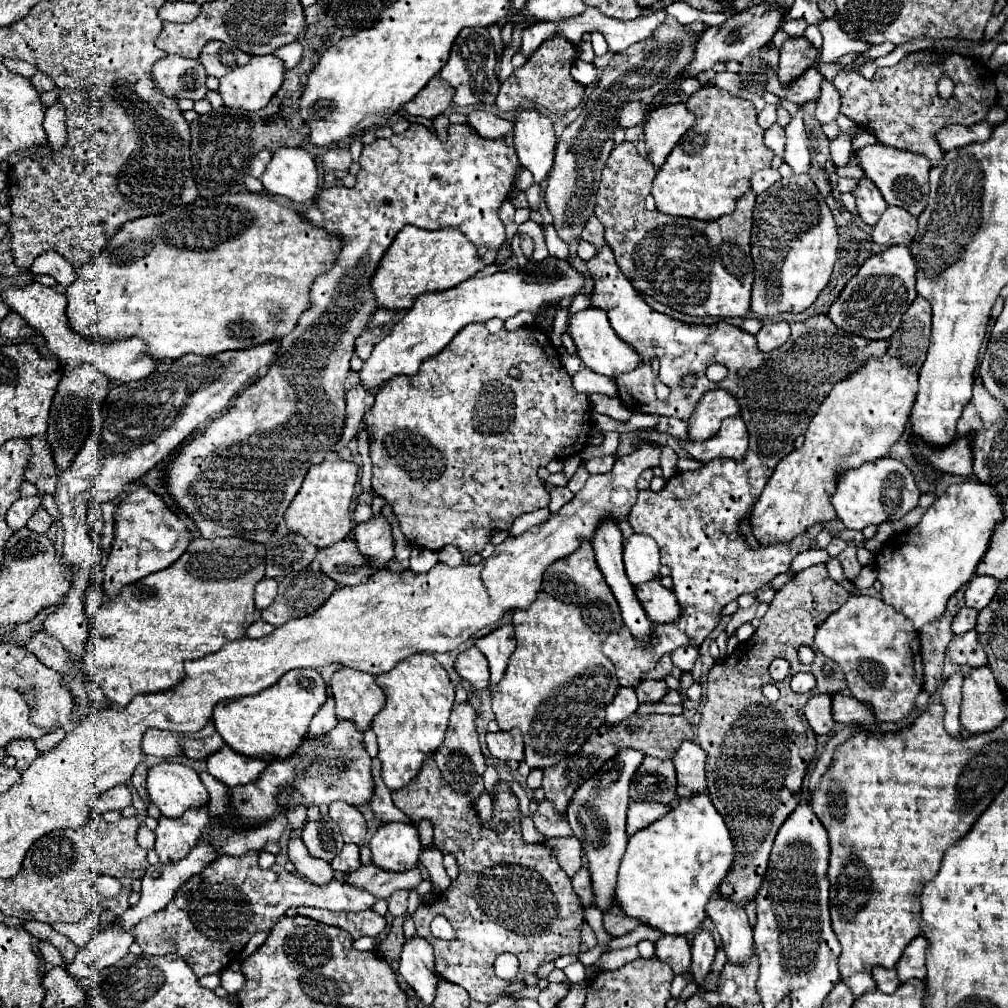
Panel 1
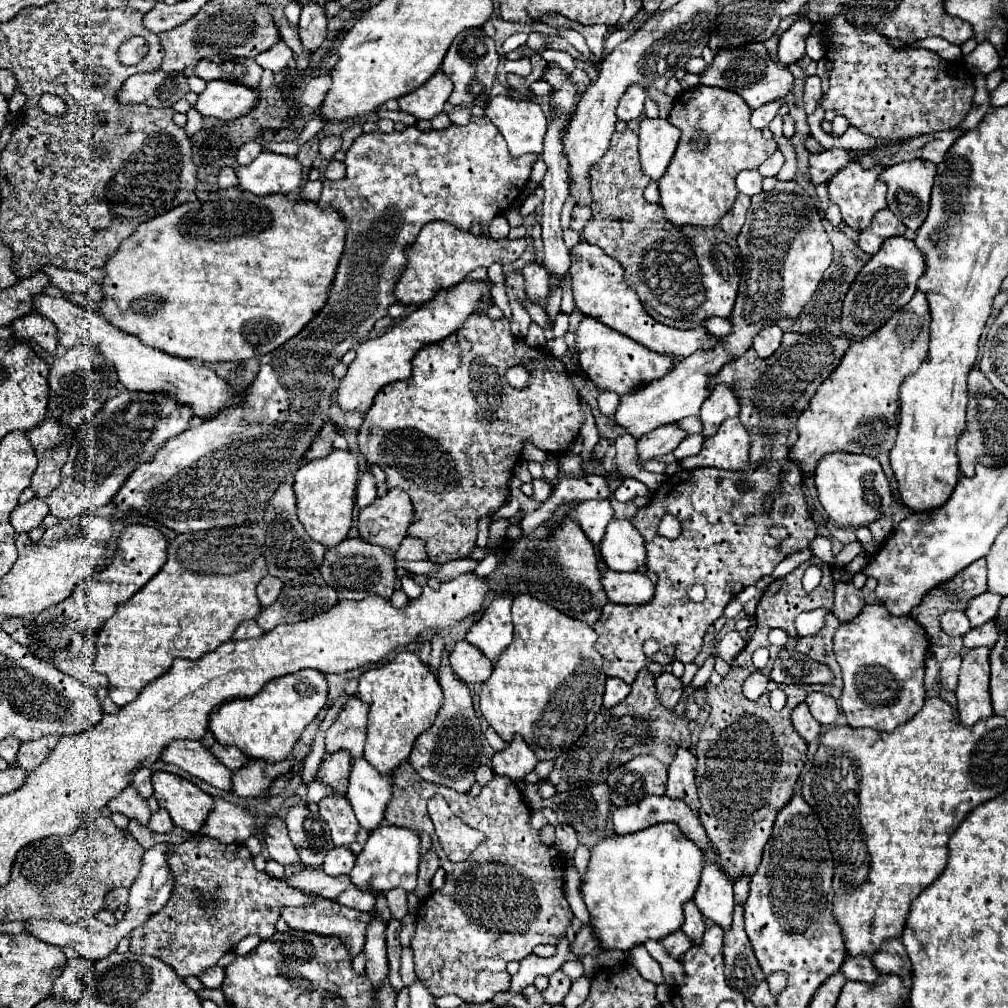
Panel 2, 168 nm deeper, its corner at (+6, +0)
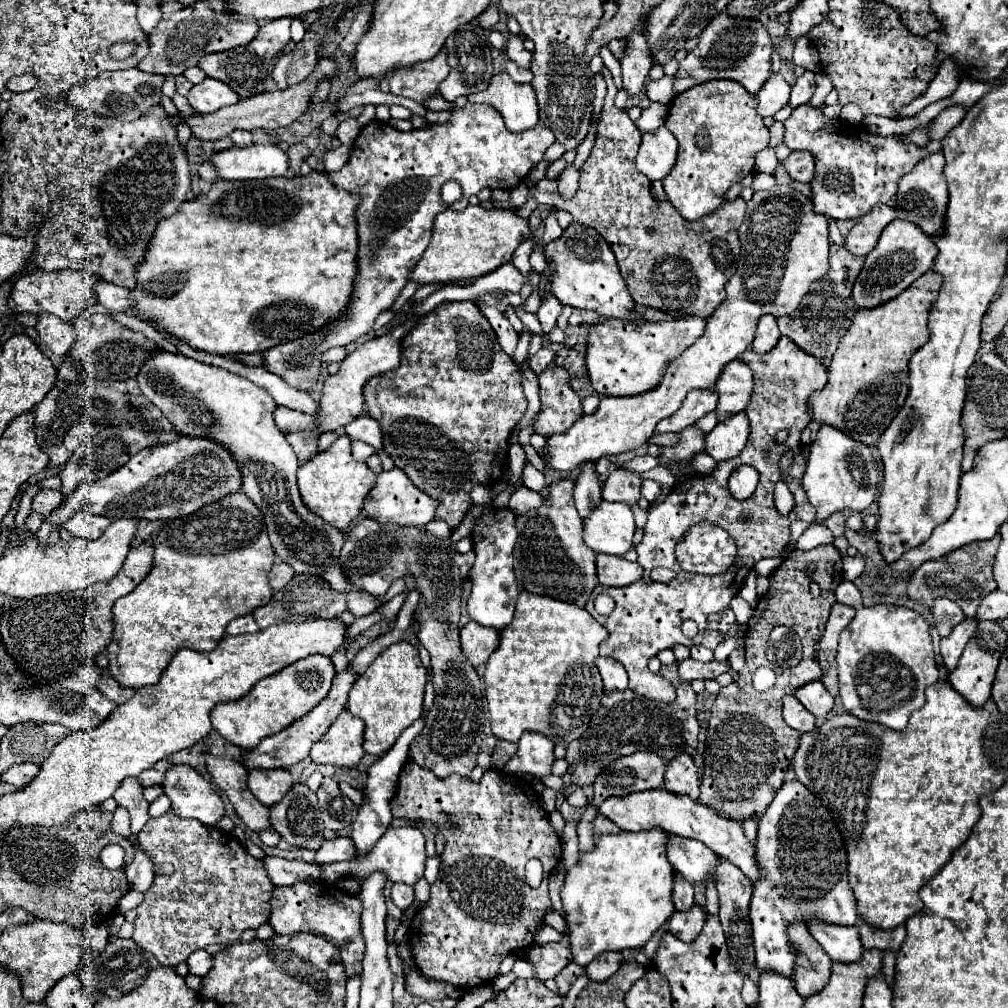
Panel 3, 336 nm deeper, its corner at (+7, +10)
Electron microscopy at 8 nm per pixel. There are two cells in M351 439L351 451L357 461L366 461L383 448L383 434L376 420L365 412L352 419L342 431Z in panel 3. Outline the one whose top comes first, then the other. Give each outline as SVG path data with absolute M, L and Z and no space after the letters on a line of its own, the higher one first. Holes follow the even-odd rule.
M366 412L356 416L356 419L352 419L348 425L344 426L342 432L347 434L350 439L367 442L378 452L383 448L383 434L380 426Z
M351 439L351 451L353 458L357 461L366 461L374 452L378 452L370 444L367 444L367 442L357 439Z

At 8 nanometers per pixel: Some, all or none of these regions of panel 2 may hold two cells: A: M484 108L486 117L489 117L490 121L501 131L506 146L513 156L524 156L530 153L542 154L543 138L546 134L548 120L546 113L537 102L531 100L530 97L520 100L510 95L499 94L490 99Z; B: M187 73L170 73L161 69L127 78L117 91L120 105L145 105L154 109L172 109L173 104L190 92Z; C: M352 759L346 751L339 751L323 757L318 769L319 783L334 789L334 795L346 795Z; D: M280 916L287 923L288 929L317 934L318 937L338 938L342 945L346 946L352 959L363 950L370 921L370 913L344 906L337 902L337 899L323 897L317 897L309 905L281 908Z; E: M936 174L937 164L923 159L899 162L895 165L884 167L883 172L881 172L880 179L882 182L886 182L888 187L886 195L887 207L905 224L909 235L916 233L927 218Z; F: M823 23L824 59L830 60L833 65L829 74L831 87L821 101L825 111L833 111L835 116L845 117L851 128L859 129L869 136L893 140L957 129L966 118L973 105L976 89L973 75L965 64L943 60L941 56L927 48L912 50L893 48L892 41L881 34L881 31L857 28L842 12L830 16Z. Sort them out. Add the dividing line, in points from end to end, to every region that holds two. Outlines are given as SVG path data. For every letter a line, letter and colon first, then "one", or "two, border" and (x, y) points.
A: one
B: one
C: one
D: one
E: one
F: one

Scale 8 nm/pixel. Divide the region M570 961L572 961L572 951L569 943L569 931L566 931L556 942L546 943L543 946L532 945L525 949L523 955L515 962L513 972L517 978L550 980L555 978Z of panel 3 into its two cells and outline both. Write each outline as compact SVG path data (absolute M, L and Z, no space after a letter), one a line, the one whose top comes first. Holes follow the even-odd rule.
M569 931L562 933L560 940L556 942L528 947L523 955L534 964L537 979L544 981L555 978L572 961Z
M522 955L514 964L513 972L516 974L517 978L523 979L537 979L536 968L530 960L526 959Z

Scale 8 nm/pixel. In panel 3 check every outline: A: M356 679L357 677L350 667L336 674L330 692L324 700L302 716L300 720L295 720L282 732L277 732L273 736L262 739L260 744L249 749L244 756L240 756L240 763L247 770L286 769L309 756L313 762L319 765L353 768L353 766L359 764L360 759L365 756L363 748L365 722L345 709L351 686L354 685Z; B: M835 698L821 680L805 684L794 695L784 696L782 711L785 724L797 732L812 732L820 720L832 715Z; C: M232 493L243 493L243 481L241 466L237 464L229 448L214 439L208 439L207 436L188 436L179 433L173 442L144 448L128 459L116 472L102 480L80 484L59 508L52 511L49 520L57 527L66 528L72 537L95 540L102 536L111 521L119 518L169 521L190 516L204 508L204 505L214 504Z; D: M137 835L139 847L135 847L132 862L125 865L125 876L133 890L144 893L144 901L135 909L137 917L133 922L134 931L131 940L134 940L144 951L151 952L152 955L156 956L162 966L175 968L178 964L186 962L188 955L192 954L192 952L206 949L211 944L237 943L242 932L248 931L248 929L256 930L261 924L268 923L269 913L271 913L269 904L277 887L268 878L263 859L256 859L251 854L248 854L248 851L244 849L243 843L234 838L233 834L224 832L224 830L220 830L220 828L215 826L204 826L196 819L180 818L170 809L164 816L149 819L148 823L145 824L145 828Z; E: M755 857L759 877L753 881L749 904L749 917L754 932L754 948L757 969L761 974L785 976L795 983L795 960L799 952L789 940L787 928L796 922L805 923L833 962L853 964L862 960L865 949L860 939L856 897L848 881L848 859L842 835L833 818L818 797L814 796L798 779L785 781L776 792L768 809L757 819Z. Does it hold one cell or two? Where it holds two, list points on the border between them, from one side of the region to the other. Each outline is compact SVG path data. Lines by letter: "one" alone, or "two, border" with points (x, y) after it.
A: two, border (344, 708), (331, 722), (327, 730), (311, 746), (308, 752), (309, 755)
B: two, border (795, 695), (806, 708), (818, 721)
C: two, border (110, 521), (103, 515), (81, 510), (76, 511), (61, 525)
D: two, border (139, 847), (149, 855), (154, 864), (152, 883), (144, 893)
E: two, border (806, 924), (812, 918), (816, 918), (836, 925), (856, 925)

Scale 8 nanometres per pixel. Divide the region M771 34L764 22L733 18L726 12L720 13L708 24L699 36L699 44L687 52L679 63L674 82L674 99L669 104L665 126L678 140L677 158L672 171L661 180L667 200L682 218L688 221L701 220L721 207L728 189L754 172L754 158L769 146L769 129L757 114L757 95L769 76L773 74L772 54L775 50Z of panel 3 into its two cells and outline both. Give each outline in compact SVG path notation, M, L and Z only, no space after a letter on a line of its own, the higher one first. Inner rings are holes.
M726 12L720 13L700 34L696 48L687 52L684 60L679 63L674 82L675 95L703 82L721 79L738 82L749 94L758 95L766 80L773 74L771 57L775 47L771 37L764 22L733 18Z
M726 79L703 82L674 95L665 126L678 140L677 158L672 171L661 182L667 200L685 220L698 221L716 211L725 202L728 189L754 172L756 154L770 142L769 129L757 114L757 107L757 95L749 94L742 84Z

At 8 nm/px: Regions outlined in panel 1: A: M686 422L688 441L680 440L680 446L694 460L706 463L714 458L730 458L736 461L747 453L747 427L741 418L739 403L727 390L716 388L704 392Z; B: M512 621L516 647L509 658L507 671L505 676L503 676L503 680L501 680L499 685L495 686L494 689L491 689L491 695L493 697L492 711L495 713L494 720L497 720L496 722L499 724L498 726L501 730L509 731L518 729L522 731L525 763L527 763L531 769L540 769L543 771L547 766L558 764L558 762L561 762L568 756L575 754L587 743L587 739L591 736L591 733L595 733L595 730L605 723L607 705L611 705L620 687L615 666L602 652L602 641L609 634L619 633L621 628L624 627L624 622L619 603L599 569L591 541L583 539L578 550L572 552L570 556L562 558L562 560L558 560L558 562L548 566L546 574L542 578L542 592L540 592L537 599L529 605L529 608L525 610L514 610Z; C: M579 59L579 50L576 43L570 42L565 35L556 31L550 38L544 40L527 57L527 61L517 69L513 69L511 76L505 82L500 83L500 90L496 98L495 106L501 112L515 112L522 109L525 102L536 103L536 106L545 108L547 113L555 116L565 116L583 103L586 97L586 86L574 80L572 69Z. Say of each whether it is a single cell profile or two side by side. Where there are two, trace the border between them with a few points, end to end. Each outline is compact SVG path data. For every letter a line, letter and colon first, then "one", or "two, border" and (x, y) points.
A: two, border (739, 415), (726, 416), (720, 422), (716, 432), (710, 437), (703, 440), (688, 441)
B: two, border (542, 592), (549, 593), (565, 602), (573, 602), (580, 610), (583, 620), (603, 639)
C: one

